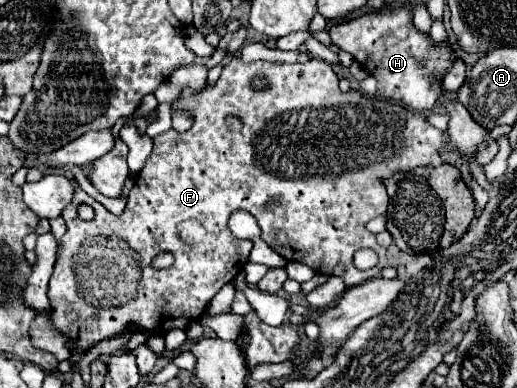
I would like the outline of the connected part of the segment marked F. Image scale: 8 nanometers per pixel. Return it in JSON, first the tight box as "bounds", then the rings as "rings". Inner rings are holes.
{"bounds":[47,56,445,352],"rings":[[[235,56],[221,72],[221,78],[215,86],[211,88],[205,88],[203,92],[199,94],[193,94],[189,88],[183,90],[183,96],[173,102],[173,112],[179,110],[179,108],[187,108],[187,110],[193,110],[195,112],[195,124],[189,132],[175,132],[175,130],[169,130],[169,132],[163,132],[159,134],[157,138],[153,138],[153,152],[151,156],[147,158],[147,164],[143,166],[143,170],[135,176],[135,186],[129,194],[129,202],[123,210],[121,216],[115,216],[111,214],[109,210],[105,210],[99,202],[95,202],[89,194],[85,194],[79,186],[77,186],[77,192],[75,192],[75,198],[71,200],[71,204],[63,210],[63,220],[67,224],[67,232],[61,240],[61,248],[59,248],[59,256],[57,256],[57,262],[55,262],[55,270],[49,278],[49,290],[47,290],[47,296],[49,296],[49,302],[51,302],[51,324],[53,328],[63,334],[67,340],[69,340],[69,348],[71,350],[83,350],[87,352],[91,346],[95,346],[97,342],[105,340],[105,338],[113,338],[121,332],[131,332],[131,330],[139,330],[139,332],[149,332],[149,334],[161,334],[165,336],[169,330],[175,330],[175,328],[181,328],[185,330],[191,322],[199,320],[207,308],[207,304],[211,302],[211,298],[227,284],[227,282],[233,282],[235,276],[243,270],[243,266],[247,264],[249,260],[249,254],[251,254],[251,248],[253,248],[253,240],[239,240],[231,234],[229,230],[229,218],[235,210],[245,210],[249,214],[253,214],[257,218],[257,224],[261,228],[261,240],[271,248],[275,250],[277,254],[281,254],[285,260],[289,262],[301,262],[301,264],[307,264],[309,268],[313,268],[315,272],[319,274],[327,274],[327,276],[339,276],[343,278],[343,282],[347,286],[357,286],[365,280],[371,280],[375,276],[379,276],[379,272],[383,270],[385,266],[385,248],[381,248],[377,242],[375,242],[375,234],[371,234],[365,224],[375,218],[375,216],[381,216],[387,212],[387,192],[385,192],[385,186],[379,182],[379,176],[393,176],[397,172],[409,172],[417,166],[427,166],[431,164],[431,156],[441,152],[445,148],[445,140],[443,140],[443,132],[439,132],[437,128],[429,126],[425,122],[425,116],[419,114],[419,112],[413,112],[413,110],[407,110],[399,104],[393,104],[393,102],[387,102],[387,100],[379,100],[379,98],[369,98],[365,96],[363,92],[359,90],[349,90],[349,92],[341,92],[339,90],[339,78],[335,76],[335,72],[331,70],[331,64],[319,60],[319,58],[311,58],[309,62],[305,64],[275,64],[275,62],[251,62],[251,64],[245,64],[239,56]],[[261,74],[263,78],[269,80],[269,88],[267,90],[253,90],[251,88],[251,80]],[[227,116],[235,116],[243,122],[243,128],[241,130],[229,130],[229,124],[227,124]],[[269,202],[279,202],[275,208],[267,208]],[[81,204],[89,204],[93,210],[95,210],[95,216],[93,220],[81,220],[77,210]],[[361,248],[373,248],[377,254],[379,254],[379,264],[371,270],[357,270],[353,266],[353,252],[361,250]],[[159,252],[171,252],[173,258],[175,258],[175,264],[177,266],[169,266],[165,270],[155,270],[153,268],[153,258],[159,254]],[[149,270],[149,282],[143,282],[143,276],[147,274]]]}

